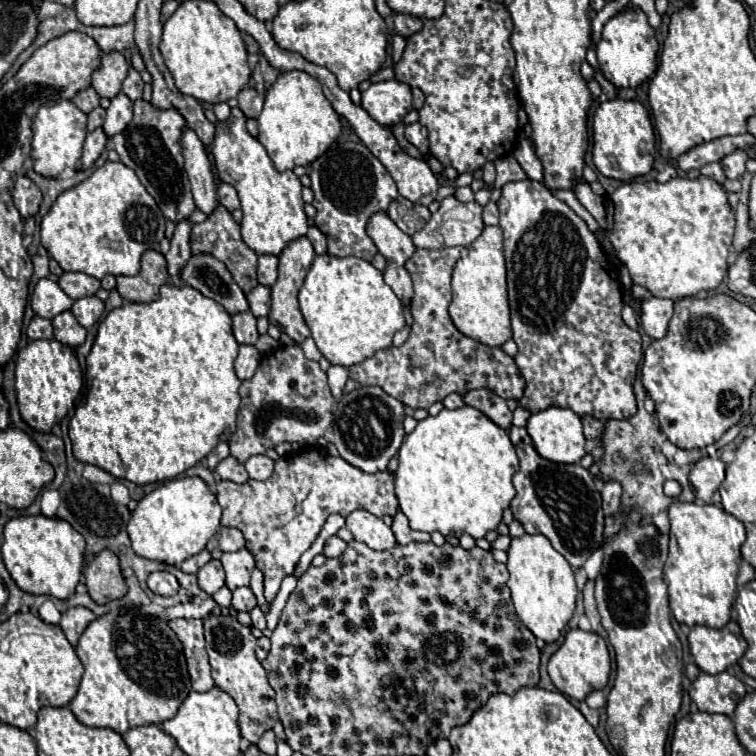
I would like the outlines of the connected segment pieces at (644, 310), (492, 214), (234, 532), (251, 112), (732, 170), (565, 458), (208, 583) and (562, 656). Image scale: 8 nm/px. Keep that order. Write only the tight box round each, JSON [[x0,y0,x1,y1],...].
[[641,298,673,340],[483,202,499,226],[219,528,245,552],[237,84,263,118],[721,148,747,178],[525,406,585,464],[197,560,225,594],[547,628,611,700]]

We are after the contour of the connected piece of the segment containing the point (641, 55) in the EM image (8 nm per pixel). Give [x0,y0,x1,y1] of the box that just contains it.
[595,6,659,88]

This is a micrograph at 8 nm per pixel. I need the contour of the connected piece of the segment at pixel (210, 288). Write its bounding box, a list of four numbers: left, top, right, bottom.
[181,252,249,314]

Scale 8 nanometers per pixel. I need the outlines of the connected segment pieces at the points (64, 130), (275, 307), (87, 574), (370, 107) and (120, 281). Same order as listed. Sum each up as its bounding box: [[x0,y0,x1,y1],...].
[[31,100,87,178],[269,236,315,344],[83,550,127,604],[361,80,411,126],[117,250,167,302]]

